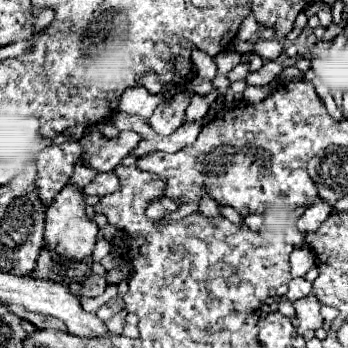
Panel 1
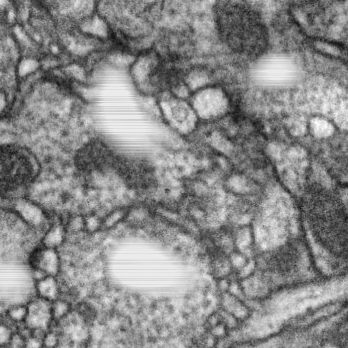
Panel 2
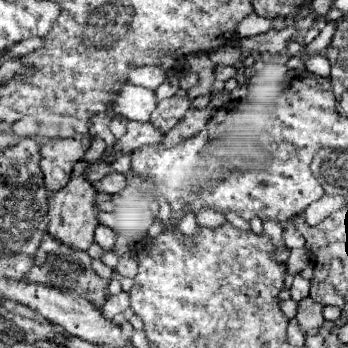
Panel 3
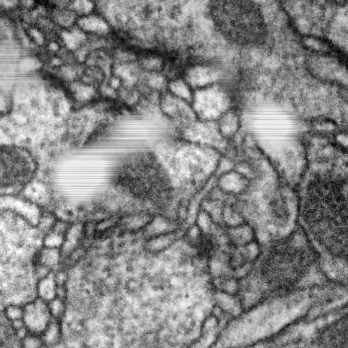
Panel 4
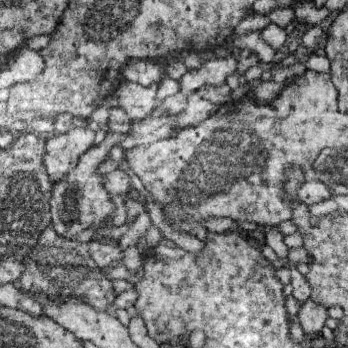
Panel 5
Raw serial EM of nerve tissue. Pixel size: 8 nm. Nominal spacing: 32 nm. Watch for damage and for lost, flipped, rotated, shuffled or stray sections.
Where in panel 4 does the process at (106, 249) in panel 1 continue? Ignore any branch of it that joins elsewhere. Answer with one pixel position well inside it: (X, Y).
(241, 235)

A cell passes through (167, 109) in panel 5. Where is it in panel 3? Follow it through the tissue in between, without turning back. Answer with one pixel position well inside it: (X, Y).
(172, 110)

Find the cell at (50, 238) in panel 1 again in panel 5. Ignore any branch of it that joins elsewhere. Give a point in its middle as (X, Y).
(80, 206)

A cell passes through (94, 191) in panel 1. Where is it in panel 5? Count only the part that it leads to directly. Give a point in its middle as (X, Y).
(116, 183)

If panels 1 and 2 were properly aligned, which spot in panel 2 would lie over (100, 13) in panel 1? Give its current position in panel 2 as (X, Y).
(247, 13)

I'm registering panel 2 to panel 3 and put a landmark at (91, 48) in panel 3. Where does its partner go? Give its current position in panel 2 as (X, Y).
(256, 48)

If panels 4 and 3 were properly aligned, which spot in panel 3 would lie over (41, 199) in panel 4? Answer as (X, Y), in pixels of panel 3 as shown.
(306, 199)

